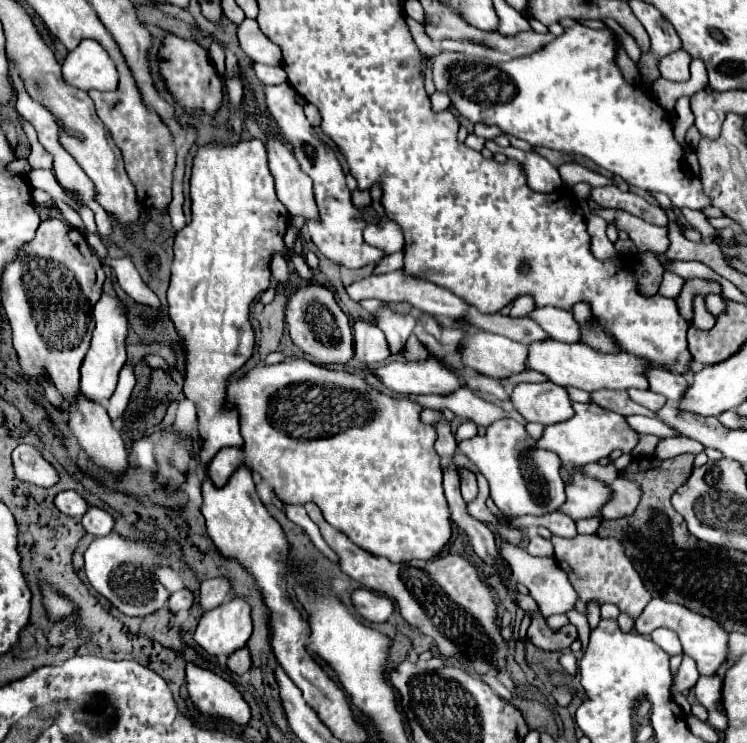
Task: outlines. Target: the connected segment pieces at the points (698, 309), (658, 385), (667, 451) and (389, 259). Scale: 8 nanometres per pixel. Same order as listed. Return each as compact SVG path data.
M694 297L694 319L692 319L692 325L696 325L698 329L708 331L708 329L712 329L714 323L716 323L716 321L714 321L714 317L706 311L702 297Z
M650 369L648 371L650 389L654 393L662 393L668 397L670 403L678 403L680 397L684 397L684 389L688 389L688 381L680 373L668 373L664 369Z
M687 437L663 438L656 446L655 457L664 460L674 458L684 453L698 454L705 451L705 447L696 440Z
M398 251L398 253L386 255L386 257L378 263L378 267L374 269L373 273L380 274L386 273L386 271L398 271L398 269L402 269L402 267L404 267L404 253Z

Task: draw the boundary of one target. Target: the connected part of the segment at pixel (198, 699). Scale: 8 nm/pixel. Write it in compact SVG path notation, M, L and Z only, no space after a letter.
M194 663L186 665L186 679L190 697L204 715L218 715L238 725L248 723L250 707L230 681Z

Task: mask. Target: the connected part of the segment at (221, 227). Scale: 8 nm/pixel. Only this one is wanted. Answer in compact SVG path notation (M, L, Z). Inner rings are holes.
M258 139L252 141L240 141L238 145L204 145L200 147L200 151L194 157L194 165L192 165L192 179L190 179L190 199L192 199L192 221L176 235L174 241L174 261L172 261L172 281L170 281L170 289L168 289L168 315L170 321L174 323L180 339L182 339L182 349L184 349L184 357L186 357L186 379L184 379L184 397L190 399L196 409L198 409L198 433L202 437L202 445L198 451L200 457L200 465L206 471L208 463L212 461L212 457L222 449L222 447L242 447L242 437L240 437L240 425L238 425L238 411L236 409L226 409L226 385L228 379L234 371L238 371L250 357L254 351L254 329L250 323L250 303L268 289L270 285L270 259L274 251L280 251L282 255L286 255L286 247L284 247L284 233L290 225L290 213L288 209L278 201L276 197L276 189L274 189L274 181L272 181L272 173L268 173L268 157L266 157L266 147L264 143L260 143Z

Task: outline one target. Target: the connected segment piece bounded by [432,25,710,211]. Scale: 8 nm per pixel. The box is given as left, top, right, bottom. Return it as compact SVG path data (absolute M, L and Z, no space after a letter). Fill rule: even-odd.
M584 25L566 27L562 35L538 49L536 53L524 55L520 59L510 59L508 63L494 63L490 59L476 59L470 53L440 53L434 57L434 85L436 91L448 91L452 99L452 109L472 123L484 121L488 125L498 125L504 133L524 139L536 147L550 147L564 153L576 153L592 159L596 165L608 169L610 173L622 177L626 183L670 197L672 205L682 209L704 209L710 205L702 191L702 183L682 161L684 151L674 139L672 123L668 113L656 103L652 93L646 93L644 85L628 83L616 65L616 45L620 37L612 29L586 29Z

